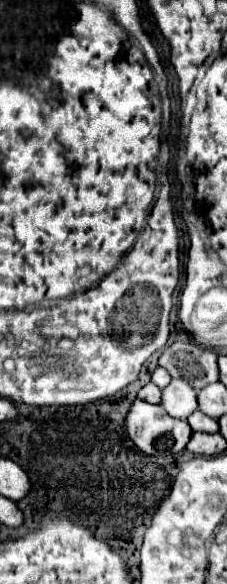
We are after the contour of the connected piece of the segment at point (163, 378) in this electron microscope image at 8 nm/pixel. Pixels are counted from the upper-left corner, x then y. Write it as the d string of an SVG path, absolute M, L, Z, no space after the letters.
M157 366L157 368L153 370L153 374L151 374L151 382L157 384L159 388L165 388L165 386L171 382L171 376L169 376L167 370L163 370L161 366Z

